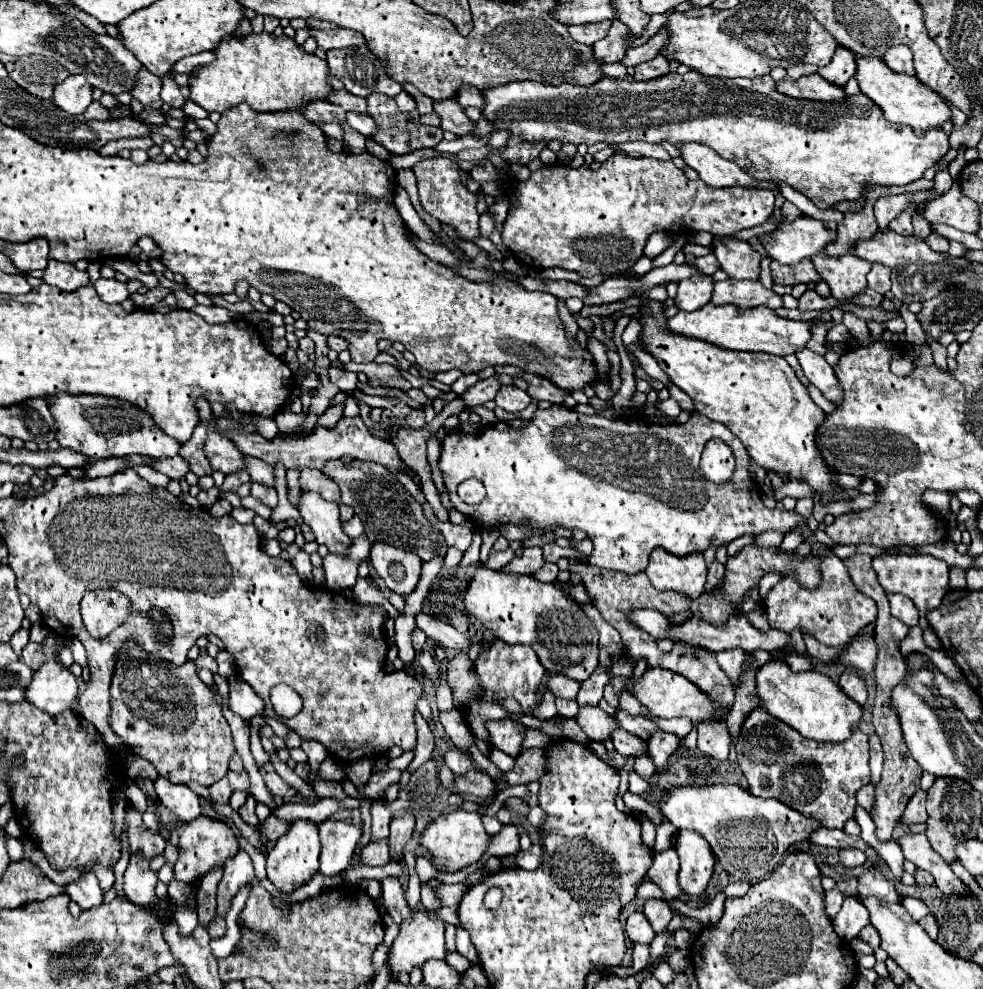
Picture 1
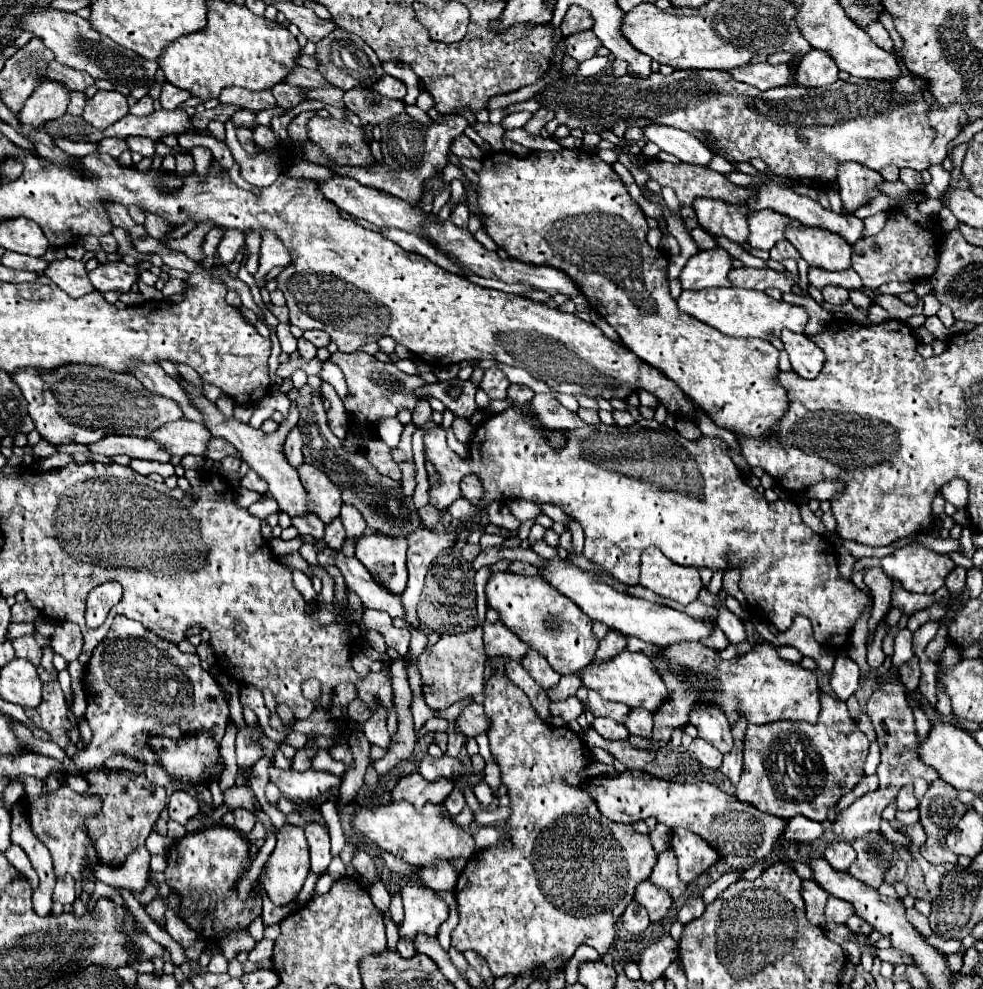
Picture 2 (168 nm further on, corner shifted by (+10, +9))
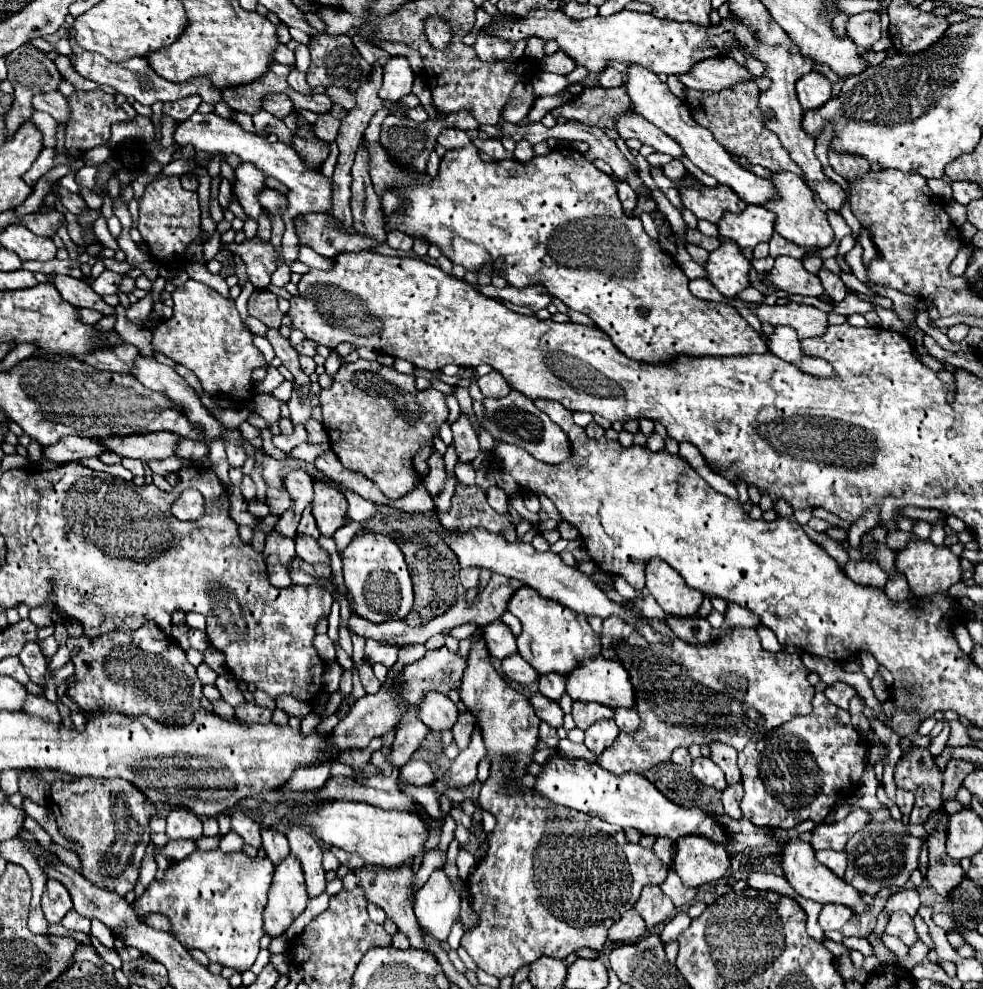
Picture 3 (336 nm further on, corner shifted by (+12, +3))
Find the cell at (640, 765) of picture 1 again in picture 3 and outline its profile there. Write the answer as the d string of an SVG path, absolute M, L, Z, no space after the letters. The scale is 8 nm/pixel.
M652 619L650 625L656 633L666 635L670 639L670 645L650 645L638 631L618 641L618 661L630 675L630 683L636 695L636 709L640 715L640 727L630 733L620 731L612 747L604 749L604 753L598 757L598 763L604 769L616 775L624 775L630 771L646 773L654 765L668 763L676 747L690 747L702 743L710 745L714 741L732 745L736 751L742 751L746 743L762 739L768 731L780 727L788 719L812 713L814 687L808 683L810 671L800 661L800 655L788 655L784 651L764 651L756 629L732 627L726 635L720 635L706 645L694 645L676 637L670 627L660 619Z

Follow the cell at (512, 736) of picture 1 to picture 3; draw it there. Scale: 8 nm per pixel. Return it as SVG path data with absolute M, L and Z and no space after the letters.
M430 691L424 695L422 703L416 707L418 719L432 731L446 731L456 723L458 709L456 705L436 691Z

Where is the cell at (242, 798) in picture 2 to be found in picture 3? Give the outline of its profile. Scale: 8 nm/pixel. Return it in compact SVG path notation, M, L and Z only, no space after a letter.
M260 823L260 827L262 827L262 831L264 831L264 835L262 835L262 841L264 841L264 851L266 851L266 857L274 863L274 865L278 865L280 861L284 861L286 857L288 857L288 853L290 853L290 847L288 847L288 839L282 835L282 833L278 833L278 831L272 831L272 829L268 829L268 827L264 827L262 823Z

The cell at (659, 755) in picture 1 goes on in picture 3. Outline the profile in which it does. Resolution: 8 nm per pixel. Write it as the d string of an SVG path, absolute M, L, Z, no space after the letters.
M616 707L614 709L614 721L616 721L616 725L618 725L618 729L622 731L634 731L636 729L636 725L640 723L638 721L640 717L638 717L638 713L636 713L636 709L624 709L624 707Z

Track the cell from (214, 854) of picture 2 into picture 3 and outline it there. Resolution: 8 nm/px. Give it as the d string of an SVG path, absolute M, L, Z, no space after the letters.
M196 849L186 859L172 863L162 881L152 881L144 895L134 901L134 911L138 921L146 921L150 913L168 917L174 937L188 951L200 949L210 963L220 963L242 973L252 967L260 951L258 939L264 935L262 909L268 903L272 875L274 869L268 857Z

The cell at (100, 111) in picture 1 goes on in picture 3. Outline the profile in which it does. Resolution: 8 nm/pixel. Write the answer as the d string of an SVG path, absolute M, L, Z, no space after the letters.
M52 91L52 93L42 93L42 95L34 95L32 97L32 105L38 111L46 111L50 113L56 121L66 123L68 121L68 103L66 97L60 91Z

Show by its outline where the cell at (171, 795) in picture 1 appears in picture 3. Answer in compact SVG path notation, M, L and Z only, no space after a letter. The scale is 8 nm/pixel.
M174 809L168 815L166 835L170 839L200 839L202 837L202 821L188 809Z

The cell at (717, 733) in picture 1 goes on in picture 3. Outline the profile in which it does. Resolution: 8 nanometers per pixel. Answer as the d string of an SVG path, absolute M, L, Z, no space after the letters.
M698 757L692 761L692 773L694 777L708 785L708 787L714 787L718 791L724 791L726 789L726 779L724 779L724 773L708 759L708 757Z

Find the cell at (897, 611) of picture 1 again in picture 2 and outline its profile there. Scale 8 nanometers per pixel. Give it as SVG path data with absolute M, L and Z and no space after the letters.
M868 569L864 575L864 583L870 587L874 597L872 615L868 621L868 627L876 627L880 619L886 615L892 603L892 581L882 573L882 569Z

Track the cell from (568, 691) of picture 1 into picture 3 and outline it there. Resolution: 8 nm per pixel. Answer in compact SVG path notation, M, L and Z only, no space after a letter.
M518 653L510 655L508 659L502 659L502 671L510 681L522 683L522 685L532 685L538 679L538 673L532 665L528 665Z

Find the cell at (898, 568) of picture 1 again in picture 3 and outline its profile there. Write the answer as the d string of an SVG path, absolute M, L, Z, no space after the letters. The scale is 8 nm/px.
M910 541L910 547L902 549L896 557L896 567L906 575L910 583L910 591L916 597L926 597L934 593L948 591L954 583L962 579L960 559L948 547L936 547L930 541Z

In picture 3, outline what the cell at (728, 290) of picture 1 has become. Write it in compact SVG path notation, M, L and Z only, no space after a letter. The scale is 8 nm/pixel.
M778 257L774 261L772 273L768 275L768 281L772 281L782 291L796 295L812 295L812 297L826 295L818 275L808 273L802 267L802 261L794 257Z

